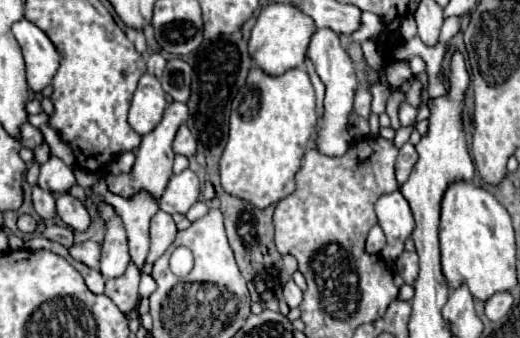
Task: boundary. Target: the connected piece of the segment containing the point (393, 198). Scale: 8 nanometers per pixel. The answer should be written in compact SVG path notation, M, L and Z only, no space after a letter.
M393 192L381 196L375 204L375 212L379 218L379 226L387 236L387 246L381 252L385 262L395 262L405 250L405 240L415 230L415 220L411 216L411 208L407 200L403 200L401 192Z

